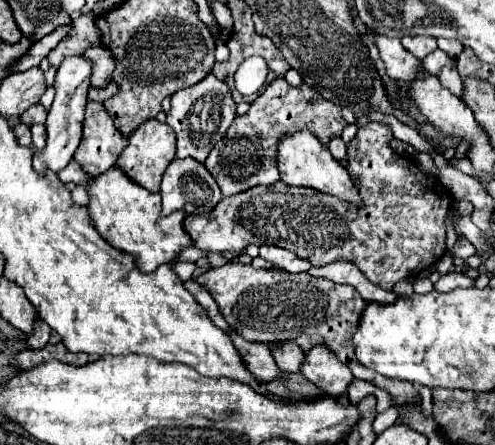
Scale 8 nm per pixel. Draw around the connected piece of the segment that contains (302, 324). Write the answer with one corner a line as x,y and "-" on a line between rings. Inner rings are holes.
240,263
212,267
196,281
208,287
226,323
246,341
270,345
278,341
296,339
298,335
310,331
310,335
318,335
324,339
324,345
334,351
334,355
344,365
350,367
356,379
364,379
386,389
398,403
420,401
420,395
412,383
388,381
388,377
368,373
368,369
364,369
356,361
352,349
352,333
356,331
360,313
366,303
352,285
338,285
324,277
312,277
310,273
288,273
284,269
254,269
252,265

